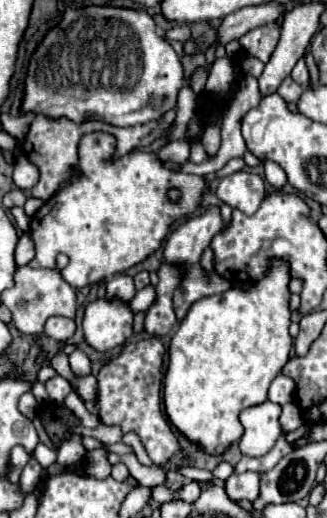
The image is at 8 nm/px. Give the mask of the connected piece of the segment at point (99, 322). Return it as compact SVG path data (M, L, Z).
M97 299L97 301L87 305L85 319L83 319L83 337L95 351L103 353L103 351L109 351L109 349L113 349L117 345L123 345L131 335L133 335L133 315L131 315L129 305L123 307L123 303L107 303L107 299Z

